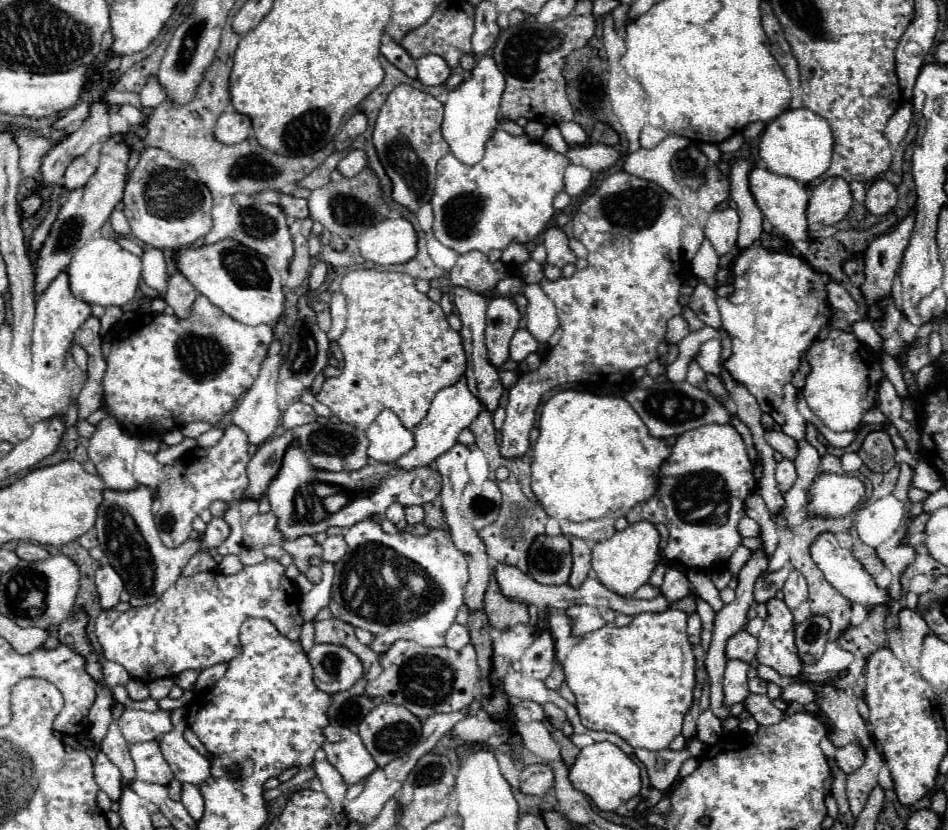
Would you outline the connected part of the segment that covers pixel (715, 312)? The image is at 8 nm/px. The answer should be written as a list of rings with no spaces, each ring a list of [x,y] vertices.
[[[701,280],[691,296],[689,308],[705,322],[705,326],[721,330],[721,318],[719,318],[719,308],[715,302],[715,290],[709,288],[707,284],[703,284]]]

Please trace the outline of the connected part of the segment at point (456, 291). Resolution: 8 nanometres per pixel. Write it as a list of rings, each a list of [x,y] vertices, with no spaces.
[[[453,288],[453,302],[455,302],[455,310],[461,318],[461,340],[463,340],[463,350],[467,356],[467,370],[465,370],[465,380],[469,384],[469,390],[473,392],[473,396],[477,396],[481,400],[481,406],[487,412],[495,412],[503,394],[503,386],[499,380],[497,370],[489,364],[487,360],[487,348],[485,348],[485,308],[487,308],[487,300],[481,294],[475,294],[467,288]]]

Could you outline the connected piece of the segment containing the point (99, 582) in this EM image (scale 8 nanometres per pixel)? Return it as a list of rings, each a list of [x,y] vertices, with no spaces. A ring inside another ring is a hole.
[[[103,566],[97,570],[95,586],[99,592],[101,608],[115,608],[119,604],[119,594],[123,592],[123,580],[111,566]]]

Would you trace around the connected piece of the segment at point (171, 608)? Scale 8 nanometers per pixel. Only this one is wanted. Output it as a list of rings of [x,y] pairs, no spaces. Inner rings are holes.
[[[265,558],[233,576],[217,570],[179,576],[157,602],[145,608],[127,612],[101,610],[95,620],[95,634],[107,660],[121,664],[131,678],[153,682],[185,670],[201,672],[209,666],[231,662],[241,652],[239,628],[247,618],[267,618],[285,638],[299,640],[303,618],[297,602],[299,596],[293,582],[285,576],[285,566],[275,558]]]

